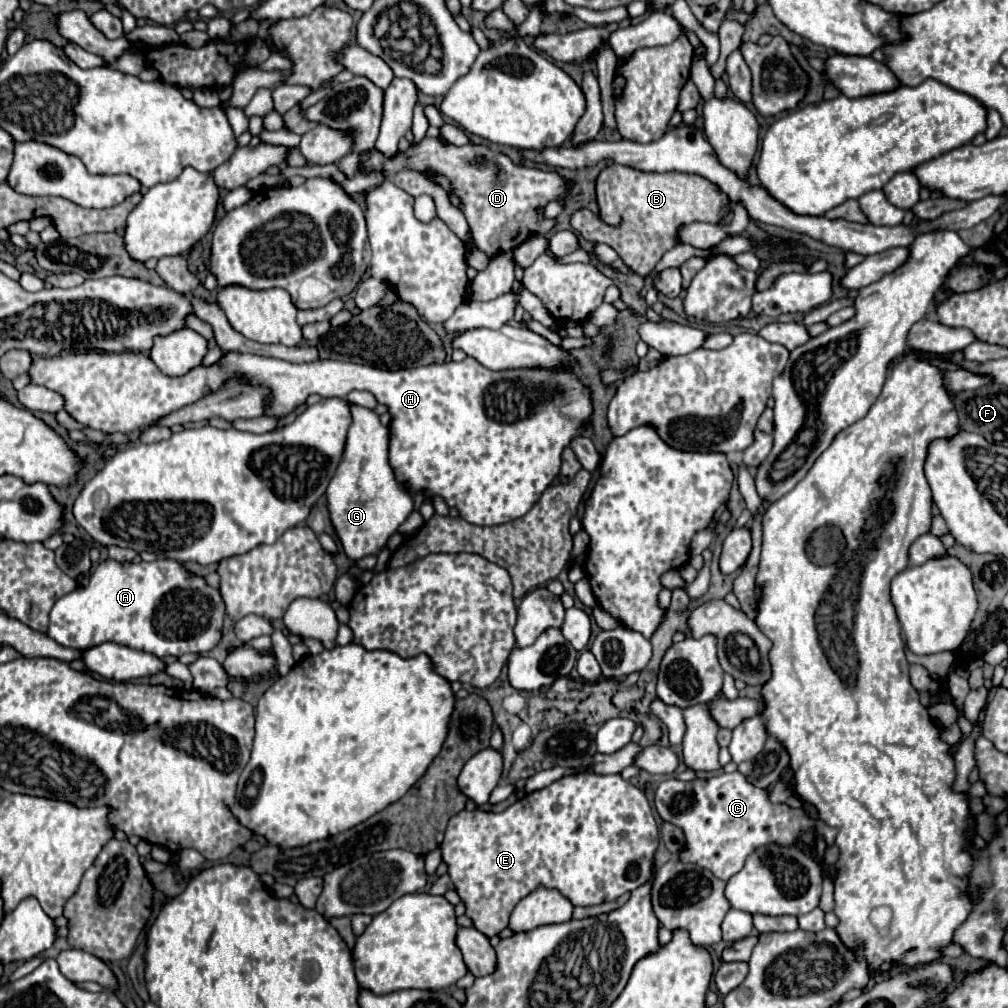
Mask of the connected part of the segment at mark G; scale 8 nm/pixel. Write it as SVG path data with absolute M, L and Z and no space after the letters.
M352 404L352 418L344 456L328 484L326 500L332 526L346 556L350 560L360 560L364 556L376 556L386 548L390 536L394 536L410 516L414 502L394 478L392 466L388 464L390 430L382 426L376 412L362 406Z

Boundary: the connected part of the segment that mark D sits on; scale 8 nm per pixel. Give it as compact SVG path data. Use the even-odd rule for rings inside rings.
M424 138L422 144L410 146L408 156L396 154L386 160L380 152L370 152L362 162L364 172L384 170L386 178L392 178L402 168L412 168L424 172L426 168L444 174L452 180L454 192L462 200L462 212L474 234L476 246L490 258L502 252L514 250L526 238L534 234L546 234L554 220L542 218L542 208L550 200L558 200L566 194L566 184L556 172L542 172L528 166L516 166L508 156L492 152L484 144L466 144L456 148L452 144L440 144L438 138Z

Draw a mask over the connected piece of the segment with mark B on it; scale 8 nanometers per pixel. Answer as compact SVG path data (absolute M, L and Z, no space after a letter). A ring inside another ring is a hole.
M620 164L606 166L596 180L598 204L610 202L610 198L614 198L614 206L622 218L622 224L618 228L598 222L596 214L588 212L586 208L574 212L572 228L590 242L604 242L612 246L620 254L624 264L640 276L648 276L660 262L664 252L678 244L674 234L678 232L680 226L690 222L718 224L722 216L726 216L730 210L728 196L716 184L698 174L686 172L644 174L640 170L632 170Z

